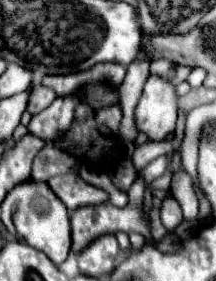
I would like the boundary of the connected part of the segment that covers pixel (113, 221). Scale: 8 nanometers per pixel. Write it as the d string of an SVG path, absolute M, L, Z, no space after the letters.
M137 172L136 183L133 183L128 191L128 205L126 207L114 207L112 203L102 203L102 205L88 205L88 207L78 207L72 213L72 255L78 255L80 251L84 251L94 239L106 235L106 233L140 233L144 235L146 241L152 241L152 233L150 233L150 217L144 211L144 191L146 185L142 181L142 175Z

